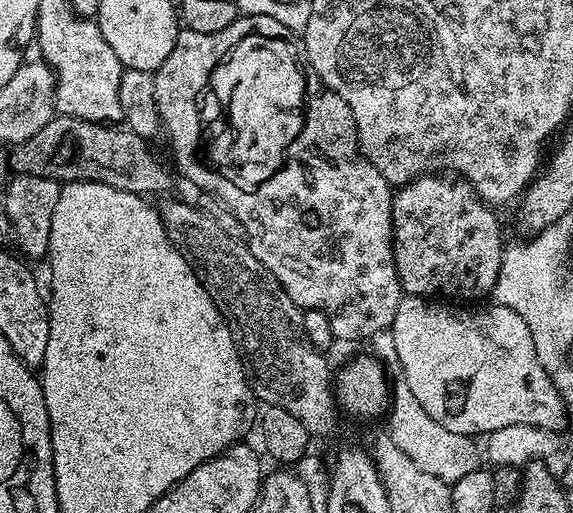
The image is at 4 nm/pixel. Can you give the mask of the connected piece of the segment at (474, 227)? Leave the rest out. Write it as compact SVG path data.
M429 175L427 177L415 177L409 185L401 185L395 190L392 199L392 246L394 247L394 261L396 274L400 280L400 288L410 297L427 297L429 299L455 299L460 303L476 303L479 297L487 298L492 292L494 283L498 283L498 273L502 267L502 259L506 248L504 233L500 230L500 221L496 218L497 210L488 202L483 201L474 191L469 181L465 181L456 175Z

